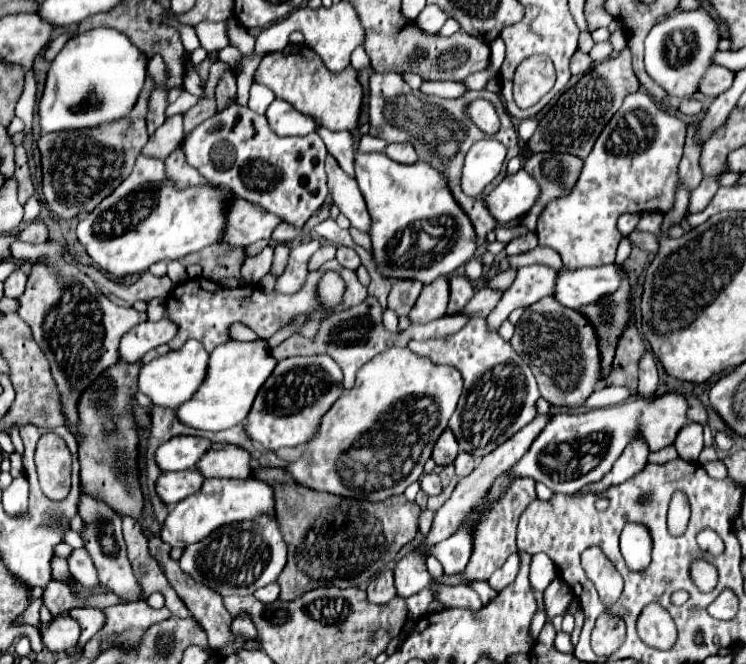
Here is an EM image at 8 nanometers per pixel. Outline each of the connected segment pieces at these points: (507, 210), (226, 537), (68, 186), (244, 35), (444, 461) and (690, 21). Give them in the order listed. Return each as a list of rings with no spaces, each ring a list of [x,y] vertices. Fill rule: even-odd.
[[[520,168],[516,174],[506,176],[502,184],[488,196],[488,206],[496,222],[510,222],[522,218],[538,200],[540,186],[538,182]]]
[[[258,516],[252,522],[230,524],[214,530],[204,540],[184,548],[180,568],[194,580],[212,588],[220,596],[248,596],[254,590],[276,582],[278,572],[286,564],[286,544],[278,532],[278,524],[270,516]]]
[[[150,80],[138,98],[138,104],[126,116],[126,120],[118,120],[114,124],[106,124],[102,128],[88,128],[88,130],[64,130],[54,134],[44,134],[38,140],[38,148],[42,152],[42,172],[44,172],[44,198],[48,208],[64,218],[84,218],[90,214],[106,196],[122,184],[132,168],[134,162],[148,142],[146,134],[146,102],[150,96]]]
[[[230,18],[230,30],[228,30],[228,36],[232,40],[232,46],[236,46],[242,56],[250,56],[254,52],[254,38],[248,34],[248,30],[236,20],[236,18]]]
[[[446,428],[446,430],[442,432],[442,436],[438,438],[438,444],[434,446],[432,458],[434,458],[434,462],[436,462],[438,466],[448,466],[448,464],[454,462],[456,454],[458,454],[458,442],[456,442],[452,430]]]
[[[676,10],[668,14],[664,22],[658,22],[646,36],[646,72],[668,92],[668,96],[692,98],[700,90],[700,80],[704,78],[706,70],[714,64],[718,42],[718,24],[706,10]]]

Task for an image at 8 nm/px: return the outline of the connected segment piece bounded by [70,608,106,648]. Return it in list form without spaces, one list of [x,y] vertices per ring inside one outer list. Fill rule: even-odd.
[[[74,608],[74,610],[70,610],[70,614],[72,614],[74,618],[78,618],[80,624],[82,624],[82,644],[80,644],[80,648],[82,648],[96,632],[100,632],[102,626],[106,624],[106,614],[104,614],[104,610],[100,610],[100,608]]]

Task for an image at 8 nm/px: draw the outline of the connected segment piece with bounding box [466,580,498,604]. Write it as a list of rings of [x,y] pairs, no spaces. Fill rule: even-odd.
[[[470,580],[470,582],[466,582],[470,588],[474,588],[476,592],[478,592],[478,596],[482,598],[482,602],[484,604],[488,604],[498,592],[496,590],[492,590],[490,586],[488,586],[488,582],[480,582],[480,580]]]

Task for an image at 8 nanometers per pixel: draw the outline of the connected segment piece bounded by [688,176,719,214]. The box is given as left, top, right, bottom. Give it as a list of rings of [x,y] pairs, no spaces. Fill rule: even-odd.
[[[719,176],[703,178],[697,189],[690,194],[689,213],[702,212],[710,204],[716,190],[718,190],[718,180]]]

